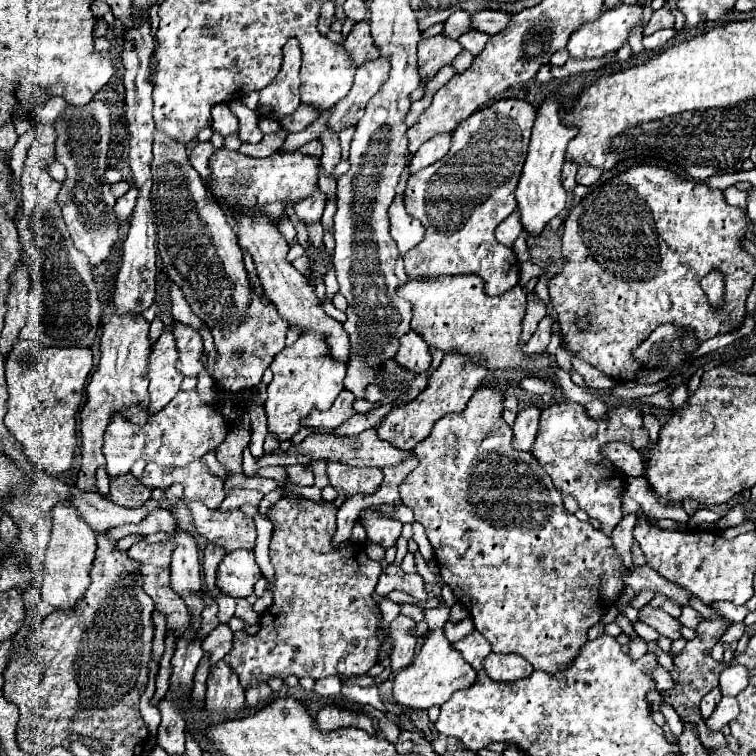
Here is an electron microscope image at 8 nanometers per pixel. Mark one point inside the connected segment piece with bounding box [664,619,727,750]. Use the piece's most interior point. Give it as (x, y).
(696, 672)

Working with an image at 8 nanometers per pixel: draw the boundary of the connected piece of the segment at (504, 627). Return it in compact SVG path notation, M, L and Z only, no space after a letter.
M480 387L474 391L474 395L466 403L464 411L448 413L448 415L440 417L434 423L432 433L414 447L414 455L418 457L418 467L400 485L400 497L402 497L402 503L414 511L414 519L426 527L428 539L434 547L438 571L440 571L444 583L452 587L456 599L470 611L474 627L490 641L492 651L518 653L524 659L528 659L534 665L534 669L542 669L546 673L556 673L558 669L564 669L572 661L572 657L576 657L580 645L584 645L584 641L586 641L588 629L592 625L596 625L608 613L608 609L618 601L620 593L626 587L624 577L628 577L628 569L622 565L620 557L616 555L608 535L594 529L588 521L576 519L576 515L572 515L564 509L560 489L554 487L550 475L536 461L536 457L530 451L518 451L512 447L514 431L502 419L502 411L504 411L502 401L504 401L504 393L500 389Z

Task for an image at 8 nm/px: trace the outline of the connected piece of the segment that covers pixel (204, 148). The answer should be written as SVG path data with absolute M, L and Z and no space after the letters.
M204 141L204 143L198 143L192 153L190 153L190 163L192 167L200 173L200 177L208 183L208 157L212 155L212 143L210 141Z

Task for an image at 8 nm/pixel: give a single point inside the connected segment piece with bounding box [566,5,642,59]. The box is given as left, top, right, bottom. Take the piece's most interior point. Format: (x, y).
(595, 39)

